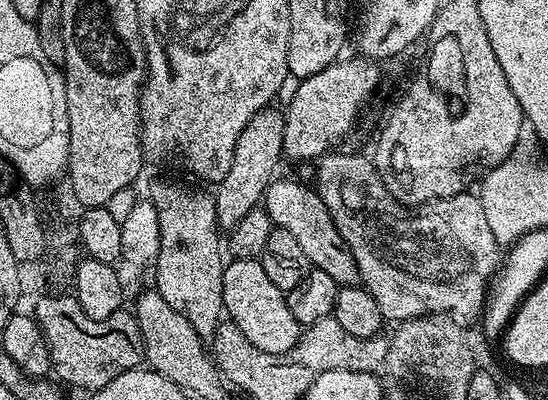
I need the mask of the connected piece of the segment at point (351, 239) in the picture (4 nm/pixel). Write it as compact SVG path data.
M336 151L329 152L327 155L319 158L314 188L320 194L320 198L326 203L326 207L332 216L332 221L338 227L342 239L346 239L346 243L358 263L360 281L366 286L368 293L374 295L382 315L389 322L401 323L410 320L412 317L424 317L433 313L446 313L454 318L468 322L474 319L476 321L485 312L486 290L489 288L490 282L501 264L502 249L501 246L496 244L494 231L490 231L490 226L486 224L486 211L482 211L482 203L475 192L465 191L453 197L446 197L442 201L427 201L425 205L409 208L409 206L402 204L394 195L390 195L386 183L382 183L375 164L369 158L367 161L364 157L346 157L336 154Z

